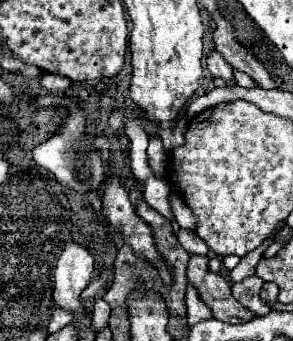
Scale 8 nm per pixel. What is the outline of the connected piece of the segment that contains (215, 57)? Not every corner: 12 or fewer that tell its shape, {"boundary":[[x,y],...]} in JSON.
{"boundary":[[213,52],[207,58],[211,74],[221,74],[227,86],[237,86],[233,68]]}

